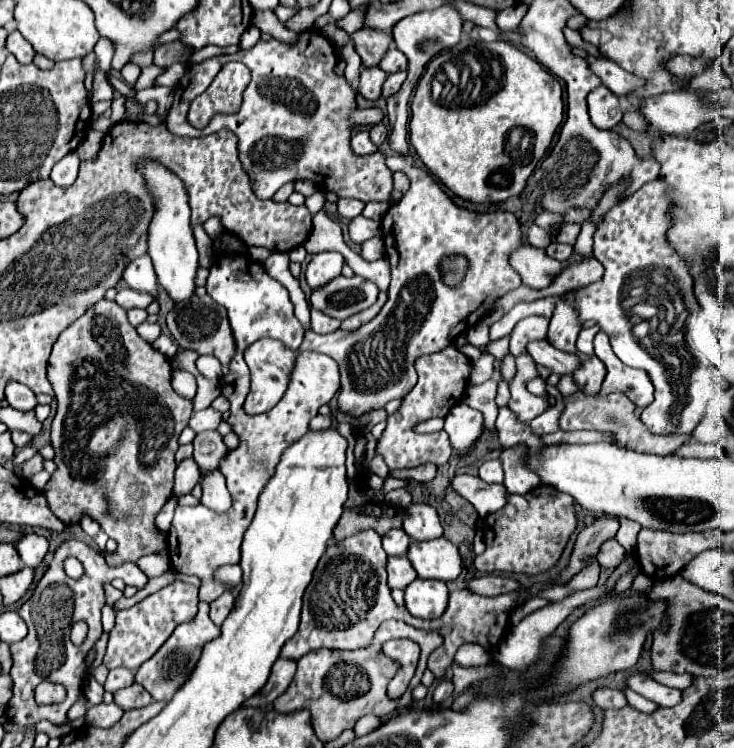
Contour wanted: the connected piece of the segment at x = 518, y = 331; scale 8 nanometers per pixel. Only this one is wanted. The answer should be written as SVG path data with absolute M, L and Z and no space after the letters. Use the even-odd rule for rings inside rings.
M523 318L515 324L513 334L511 334L511 354L521 356L527 352L527 342L531 340L541 340L547 338L547 326L549 320L545 318Z

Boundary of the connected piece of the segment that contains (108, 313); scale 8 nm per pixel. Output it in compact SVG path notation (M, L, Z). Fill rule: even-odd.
M99 300L99 304L93 304L91 308L87 308L87 312L83 316L79 316L79 320L75 320L73 324L69 324L63 334L59 334L57 342L53 344L53 352L49 356L49 362L47 362L47 378L55 390L55 398L59 402L57 406L57 414L53 418L53 424L51 424L51 446L55 450L55 458L53 462L57 464L57 470L53 472L51 480L47 482L45 486L45 496L49 500L49 508L53 510L55 516L59 516L63 522L67 524L75 524L79 522L79 516L83 512L87 512L89 516L93 516L99 524L101 524L101 530L107 532L109 538L117 540L117 552L111 554L111 556L105 556L107 562L111 566L117 566L117 564L123 564L123 562L137 562L141 556L147 556L147 554L155 554L157 550L163 550L167 546L167 536L161 536L153 522L155 522L155 516L159 514L159 510L163 508L163 504L171 498L173 494L173 472L175 472L175 452L179 448L177 440L179 440L179 434L181 430L189 424L189 418L191 418L191 412L193 412L193 402L191 400L185 400L183 396L179 396L173 388L171 388L171 376L173 376L173 370L171 370L171 362L167 356L163 356L161 352L153 350L149 342L145 342L137 330L129 324L127 320L127 310L121 308L117 302L113 300ZM153 422L153 432L149 432L147 436L143 436L143 428Z

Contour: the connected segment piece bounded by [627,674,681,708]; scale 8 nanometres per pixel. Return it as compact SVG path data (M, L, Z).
M637 674L637 676L629 676L627 684L629 684L631 690L635 690L641 696L645 696L647 700L657 702L661 708L663 706L675 706L675 704L681 702L681 690L663 686L663 684L655 682L653 678L647 678L647 676Z

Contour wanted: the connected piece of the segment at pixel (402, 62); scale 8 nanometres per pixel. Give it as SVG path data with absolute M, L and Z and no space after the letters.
M389 48L387 54L383 56L383 60L379 62L379 68L385 70L387 74L393 74L393 72L399 72L399 70L407 70L407 58L397 48Z

